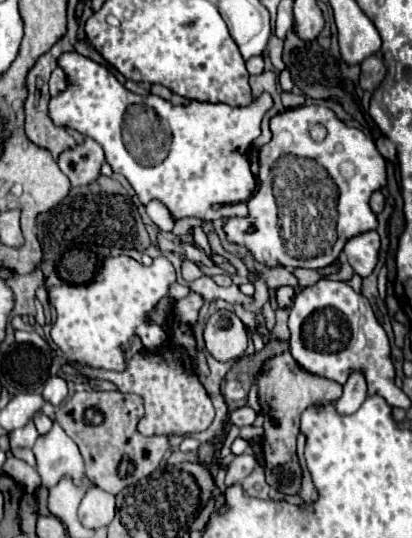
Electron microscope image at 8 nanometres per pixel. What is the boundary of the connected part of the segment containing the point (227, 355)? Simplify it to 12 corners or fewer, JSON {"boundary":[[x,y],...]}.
{"boundary":[[228,310],[210,316],[206,350],[220,362],[244,354],[248,334]]}

